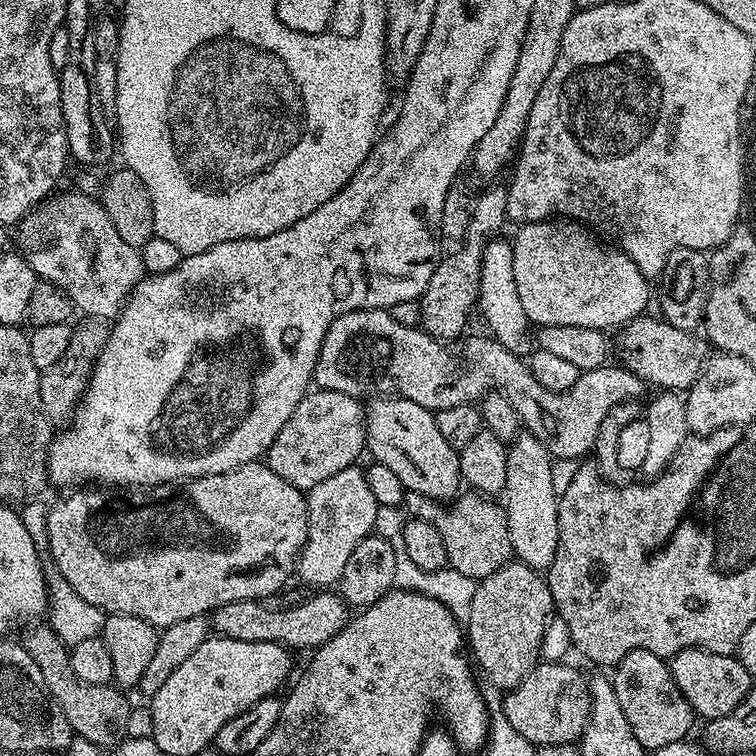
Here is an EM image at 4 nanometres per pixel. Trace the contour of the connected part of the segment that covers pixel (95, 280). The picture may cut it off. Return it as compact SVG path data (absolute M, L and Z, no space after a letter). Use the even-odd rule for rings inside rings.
M80 192L53 195L35 209L23 228L24 244L28 247L26 259L36 277L57 284L73 305L84 311L85 317L115 321L124 301L146 275L139 248L130 246L114 230L110 214L106 214L95 195L83 196Z

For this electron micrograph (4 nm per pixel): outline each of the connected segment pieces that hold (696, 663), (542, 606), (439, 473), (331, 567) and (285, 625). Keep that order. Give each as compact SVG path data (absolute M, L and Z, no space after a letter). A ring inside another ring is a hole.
M687 648L670 658L672 677L678 690L690 702L697 717L704 716L705 721L722 718L746 698L748 691L754 687L754 677L748 673L746 666L735 656L714 654L701 648Z
M509 562L478 581L474 602L470 602L470 614L466 617L466 639L471 655L478 661L479 671L488 675L494 687L507 690L518 686L518 682L541 663L543 634L553 616L547 579L529 565Z
M380 396L368 402L364 417L367 455L372 455L375 463L387 466L392 473L398 474L407 491L441 502L454 499L456 491L462 488L460 458L457 449L442 438L435 415L418 406L418 402L410 402L401 396Z
M353 466L346 470L338 470L338 474L330 474L318 486L307 489L308 501L308 540L304 543L298 559L294 564L294 572L304 584L320 584L316 586L332 586L337 583L346 570L346 562L350 554L354 554L354 546L362 542L373 531L376 515L382 512L381 505L374 498L374 490L370 490L365 469Z
M320 590L317 596L292 604L289 608L271 608L271 603L260 600L239 600L226 602L210 616L210 628L215 635L234 638L238 642L274 642L283 644L289 650L322 647L338 630L342 630L350 619L350 605L336 590Z

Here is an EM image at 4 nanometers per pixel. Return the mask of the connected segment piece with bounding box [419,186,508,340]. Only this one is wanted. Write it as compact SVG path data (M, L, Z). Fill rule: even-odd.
M500 186L500 188L488 188L485 190L484 193L481 194L481 196L477 195L473 202L473 214L470 218L470 224L469 224L469 230L467 232L467 236L463 238L462 243L459 245L461 247L457 250L457 252L452 252L447 255L445 255L439 262L436 263L436 269L434 270L434 274L430 274L430 282L426 282L426 290L422 295L420 295L419 301L420 301L420 324L422 325L424 331L429 332L431 336L438 336L442 340L454 340L460 337L463 337L465 335L466 329L464 327L468 324L468 319L471 318L472 312L474 316L474 309L477 307L478 304L478 297L480 294L480 267L482 266L482 254L484 253L484 248L486 245L488 245L488 241L493 239L497 235L496 232L499 230L500 227L503 226L503 224L506 224L506 221L508 220L508 215L506 214L506 198L508 197L508 189L507 187Z

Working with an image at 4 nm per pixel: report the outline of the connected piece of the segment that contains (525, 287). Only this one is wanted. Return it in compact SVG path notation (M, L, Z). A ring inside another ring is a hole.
M553 218L519 225L515 231L516 237L510 240L514 250L514 283L518 286L522 310L526 310L526 318L532 326L553 324L609 330L627 326L637 316L645 315L649 277L644 276L638 266L634 266L632 259L620 247L605 242L583 223L567 218Z

